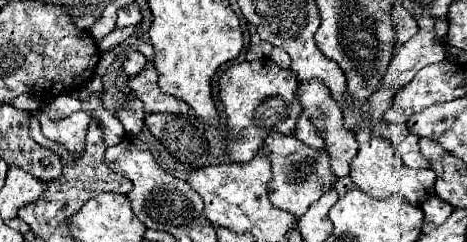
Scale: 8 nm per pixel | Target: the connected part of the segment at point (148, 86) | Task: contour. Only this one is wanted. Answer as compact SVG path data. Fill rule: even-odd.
M149 42L139 44L137 48L145 58L147 58L147 66L143 68L143 72L139 72L137 76L133 76L129 80L129 88L135 92L135 96L143 102L143 108L147 114L151 112L169 112L169 114L187 114L187 104L171 94L165 94L157 88L157 70L153 66L155 60L155 50Z

